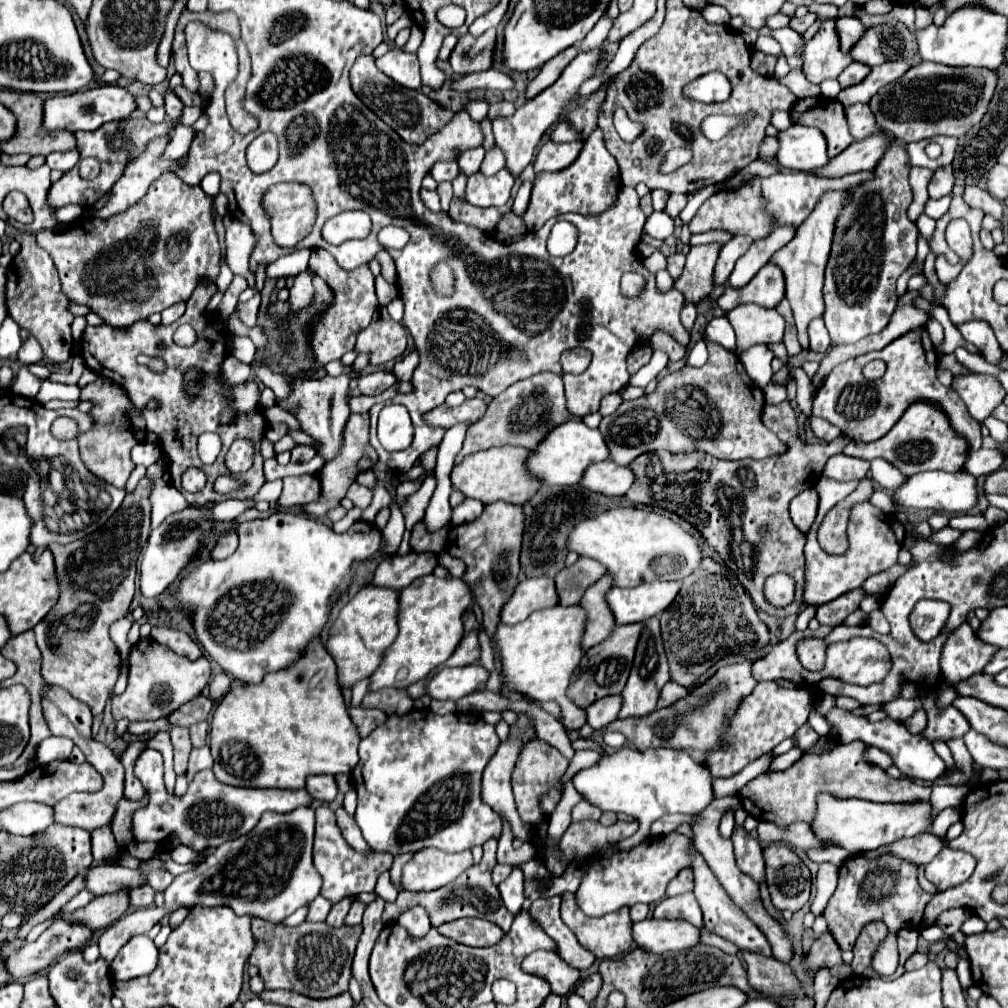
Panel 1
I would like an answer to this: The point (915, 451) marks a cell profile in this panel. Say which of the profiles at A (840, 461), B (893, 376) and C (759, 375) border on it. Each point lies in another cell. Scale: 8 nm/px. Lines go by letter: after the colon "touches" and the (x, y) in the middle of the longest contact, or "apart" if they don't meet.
A: touches (855, 457)
B: touches (906, 410)
C: apart

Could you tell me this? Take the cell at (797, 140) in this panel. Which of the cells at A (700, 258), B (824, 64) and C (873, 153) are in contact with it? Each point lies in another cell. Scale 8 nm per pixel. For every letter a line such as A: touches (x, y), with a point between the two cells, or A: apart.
A: apart
B: apart
C: touches (819, 167)

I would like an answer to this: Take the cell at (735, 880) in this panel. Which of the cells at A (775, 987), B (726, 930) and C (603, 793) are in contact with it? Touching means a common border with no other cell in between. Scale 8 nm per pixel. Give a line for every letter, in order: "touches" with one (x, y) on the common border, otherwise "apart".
A: touches (779, 960)
B: touches (734, 901)
C: touches (704, 807)

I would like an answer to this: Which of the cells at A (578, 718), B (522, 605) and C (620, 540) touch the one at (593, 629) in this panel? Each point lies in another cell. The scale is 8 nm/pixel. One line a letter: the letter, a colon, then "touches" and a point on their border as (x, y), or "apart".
A: touches (583, 626)
B: apart
C: touches (612, 578)

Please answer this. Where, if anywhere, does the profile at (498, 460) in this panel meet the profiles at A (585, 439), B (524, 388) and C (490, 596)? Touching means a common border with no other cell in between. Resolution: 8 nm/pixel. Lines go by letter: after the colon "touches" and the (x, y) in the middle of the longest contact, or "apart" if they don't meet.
A: touches (528, 471)
B: touches (490, 448)
C: touches (504, 502)

